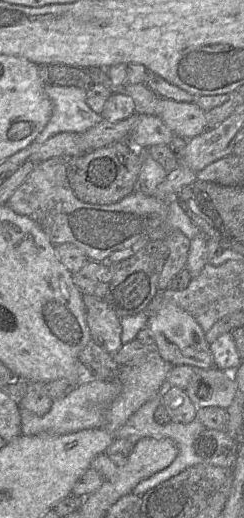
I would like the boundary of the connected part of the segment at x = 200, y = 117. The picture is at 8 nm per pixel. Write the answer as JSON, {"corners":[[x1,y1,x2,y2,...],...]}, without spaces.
{"corners":[[160,98,158,116,176,136,185,139,191,139,207,130,206,112,194,102]]}

